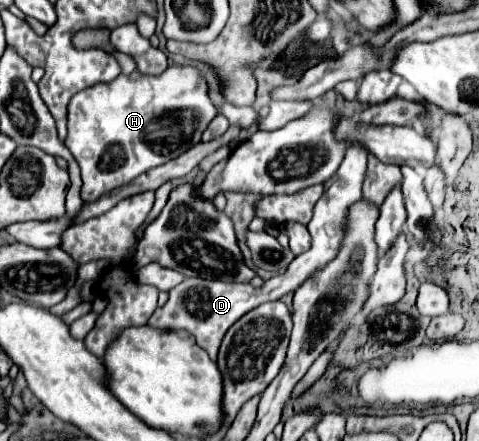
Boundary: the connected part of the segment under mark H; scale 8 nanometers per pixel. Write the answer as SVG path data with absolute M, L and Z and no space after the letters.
M169 66L161 76L147 76L141 72L127 76L121 74L113 82L93 84L77 92L69 102L65 146L81 168L81 200L99 200L105 192L129 184L149 168L161 166L177 158L181 152L187 152L193 148L193 144L201 142L201 136L213 116L217 116L217 108L211 104L207 82L201 78L195 66Z

